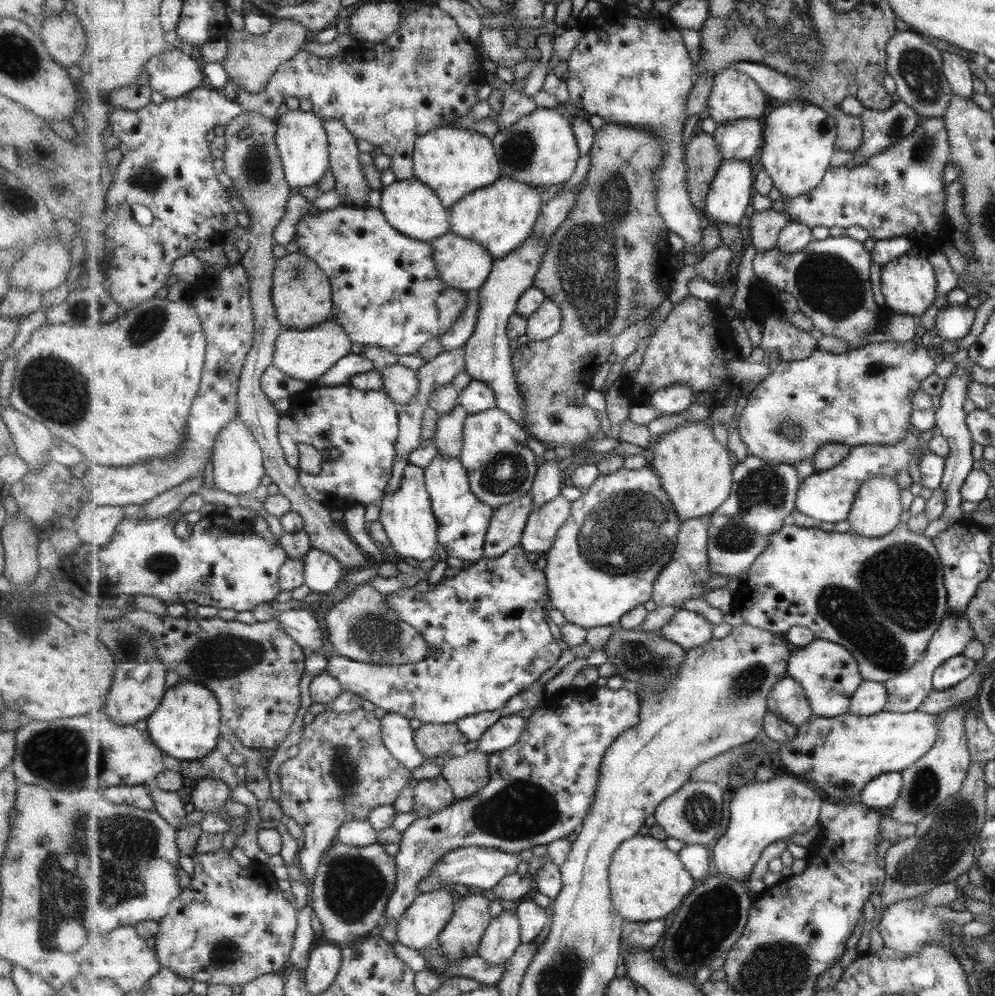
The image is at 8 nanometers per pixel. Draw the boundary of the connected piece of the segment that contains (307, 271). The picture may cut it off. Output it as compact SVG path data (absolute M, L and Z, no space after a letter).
M300 251L288 254L276 263L272 297L283 328L309 330L332 319L335 303L329 276L317 262Z

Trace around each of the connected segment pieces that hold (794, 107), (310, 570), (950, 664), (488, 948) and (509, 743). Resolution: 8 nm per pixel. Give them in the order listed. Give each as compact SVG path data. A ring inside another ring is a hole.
M795 100L774 109L765 121L760 161L773 179L774 187L782 198L797 198L813 192L831 168L838 139L836 118L816 104Z
M312 548L306 555L304 584L314 593L331 594L343 581L345 567L332 554Z
M961 654L948 658L932 673L932 690L952 689L974 671L975 660Z
M513 910L502 911L491 921L478 954L492 965L507 963L522 944L518 914Z
M521 716L502 717L499 722L491 726L481 740L478 749L480 752L491 754L499 753L511 748L521 740L523 732L527 728L527 719Z

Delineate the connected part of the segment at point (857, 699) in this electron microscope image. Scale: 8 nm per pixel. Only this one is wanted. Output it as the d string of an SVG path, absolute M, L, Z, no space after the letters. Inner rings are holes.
M864 680L863 684L853 695L849 714L855 716L873 716L884 712L885 704L889 701L889 691L883 682Z

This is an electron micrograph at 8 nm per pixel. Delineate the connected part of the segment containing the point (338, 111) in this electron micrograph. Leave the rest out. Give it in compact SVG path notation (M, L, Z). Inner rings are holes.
M426 4L418 10L405 12L400 30L385 42L376 43L374 49L367 49L358 43L341 50L334 57L317 57L308 51L299 51L295 58L279 65L263 92L250 93L232 80L221 91L227 98L243 106L245 111L261 113L271 120L278 118L277 110L283 99L289 96L306 98L316 115L324 120L341 119L357 138L381 148L383 153L391 157L395 180L402 181L415 177L416 142L430 130L451 125L479 102L477 90L487 82L481 64L483 56L480 49L466 39L457 21L438 8L437 4Z

